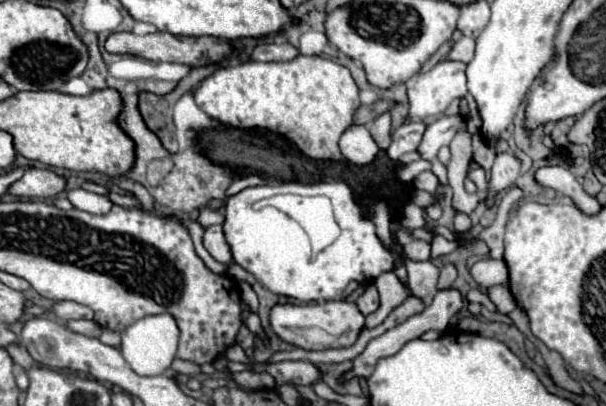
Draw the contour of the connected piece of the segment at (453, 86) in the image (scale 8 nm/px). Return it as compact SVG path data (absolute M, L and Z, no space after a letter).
M445 59L429 73L417 77L417 85L409 89L409 121L421 121L443 113L449 103L467 95L467 63Z

